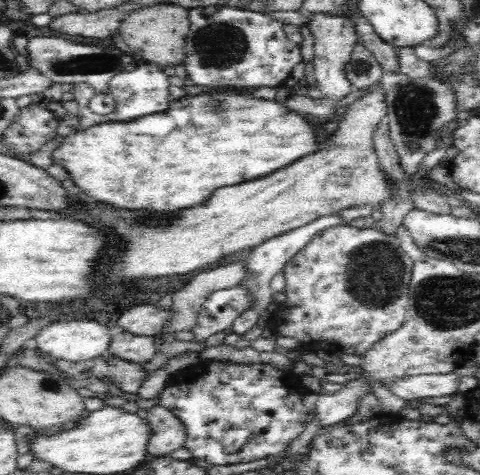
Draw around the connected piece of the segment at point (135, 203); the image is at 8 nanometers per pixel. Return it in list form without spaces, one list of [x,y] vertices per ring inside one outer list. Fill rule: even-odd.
[[[187,94],[179,99],[174,99],[170,104],[168,112],[160,112],[160,114],[148,114],[142,116],[138,120],[130,120],[130,122],[110,122],[110,124],[102,123],[96,126],[89,126],[79,132],[69,135],[60,142],[60,146],[52,152],[52,162],[62,166],[68,174],[70,181],[78,190],[82,190],[86,196],[90,196],[90,200],[98,200],[98,202],[106,202],[112,204],[116,208],[128,208],[128,210],[148,210],[148,212],[168,212],[168,210],[180,210],[180,208],[190,208],[200,204],[204,198],[208,198],[208,194],[220,186],[228,186],[228,184],[240,184],[244,180],[254,180],[260,176],[276,172],[276,168],[282,168],[290,164],[292,161],[298,160],[301,156],[313,153],[318,147],[317,131],[310,122],[301,113],[288,109],[284,103],[268,102],[268,100],[252,100],[252,98],[244,98],[238,94],[204,94],[204,96],[188,96]]]

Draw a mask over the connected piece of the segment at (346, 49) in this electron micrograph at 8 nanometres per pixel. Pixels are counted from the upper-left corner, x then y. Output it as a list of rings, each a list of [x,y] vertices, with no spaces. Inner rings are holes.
[[[312,14],[310,17],[312,17],[312,22],[310,22],[309,28],[314,37],[314,74],[315,82],[318,82],[314,92],[319,97],[324,96],[328,100],[340,102],[354,89],[345,73],[347,62],[351,59],[353,48],[358,42],[353,24],[349,18],[343,18],[343,16],[340,18],[327,14]]]

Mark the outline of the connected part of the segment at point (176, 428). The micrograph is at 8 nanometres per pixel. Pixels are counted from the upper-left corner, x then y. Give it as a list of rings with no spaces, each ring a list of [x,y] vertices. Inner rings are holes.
[[[160,403],[147,410],[148,422],[152,425],[152,438],[148,442],[149,458],[163,457],[186,444],[186,425],[168,407]]]

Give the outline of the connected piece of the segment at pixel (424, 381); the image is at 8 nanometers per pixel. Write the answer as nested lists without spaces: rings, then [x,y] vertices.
[[[447,372],[408,376],[407,379],[398,380],[396,384],[392,384],[388,390],[398,398],[414,400],[452,396],[458,393],[458,386],[460,386],[460,374]]]

